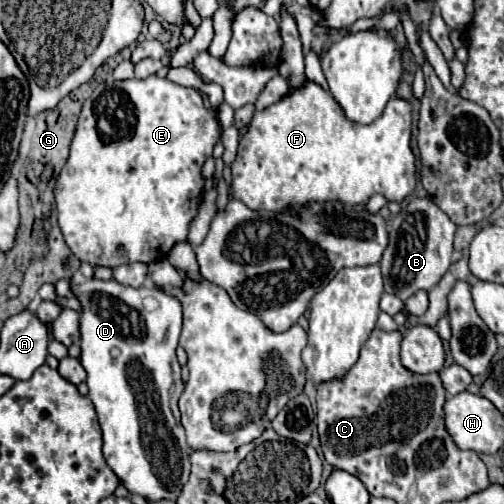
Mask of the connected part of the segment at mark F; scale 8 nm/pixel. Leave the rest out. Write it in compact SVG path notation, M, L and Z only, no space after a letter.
M305 81L271 107L255 113L247 133L239 141L237 157L231 163L233 199L243 201L255 211L277 213L295 213L295 209L311 201L343 201L343 205L367 203L375 193L381 193L387 201L401 203L415 191L417 183L415 155L411 151L411 109L409 101L391 97L377 121L371 125L359 125L343 115L341 107L323 87Z

